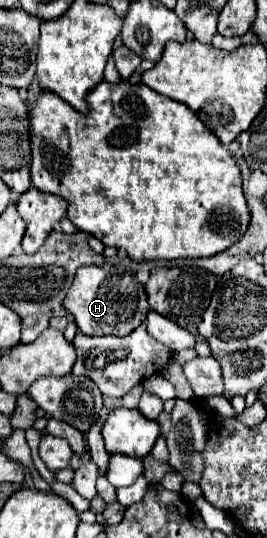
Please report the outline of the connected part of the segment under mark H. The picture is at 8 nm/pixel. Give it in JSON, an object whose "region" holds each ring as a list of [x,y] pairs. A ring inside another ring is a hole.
{"region":[[[83,265],[83,269],[77,271],[71,289],[67,291],[63,305],[69,311],[69,315],[73,315],[79,331],[85,335],[123,337],[131,333],[135,327],[139,327],[149,313],[145,287],[127,267]]]}

